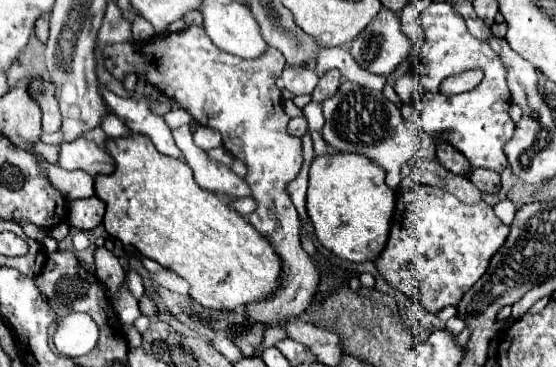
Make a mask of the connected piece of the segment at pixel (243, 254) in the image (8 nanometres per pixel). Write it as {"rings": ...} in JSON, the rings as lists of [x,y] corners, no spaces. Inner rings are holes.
{"rings":[[[140,134],[110,140],[106,150],[114,158],[116,170],[108,176],[96,176],[96,196],[106,204],[102,224],[110,236],[138,248],[146,258],[156,260],[160,266],[188,280],[190,298],[208,310],[234,310],[238,306],[270,298],[280,288],[282,260],[278,258],[272,242],[260,236],[260,232],[218,194],[202,190],[194,182],[192,170],[186,162],[160,154],[154,144]]]}

